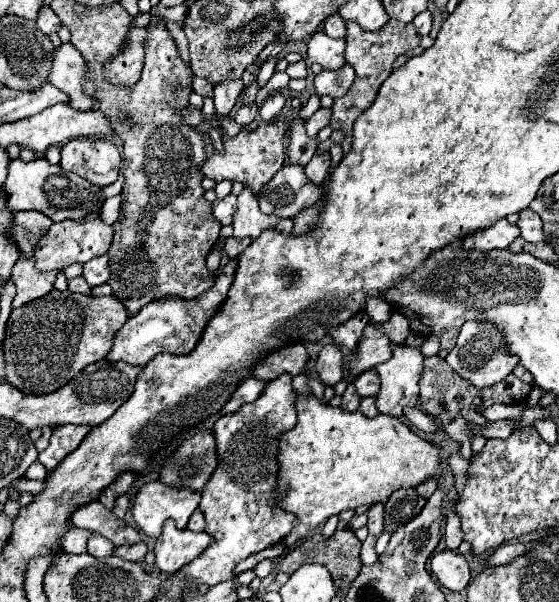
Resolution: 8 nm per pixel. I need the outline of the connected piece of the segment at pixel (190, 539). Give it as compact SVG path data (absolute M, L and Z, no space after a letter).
M173 519L163 525L161 537L155 541L155 565L161 573L173 575L199 557L211 543L211 535L205 531L195 533L189 529L177 529Z

